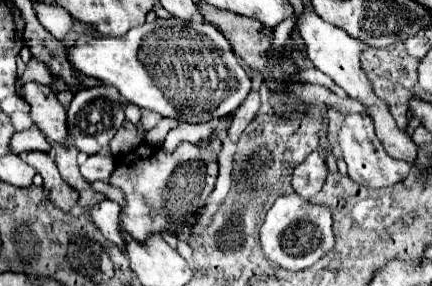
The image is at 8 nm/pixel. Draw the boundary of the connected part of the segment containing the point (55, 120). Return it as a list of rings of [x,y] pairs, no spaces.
[[[27,82],[23,86],[23,94],[25,94],[25,100],[31,104],[31,118],[35,126],[49,140],[61,146],[67,146],[67,138],[69,138],[69,132],[65,130],[67,110],[51,92],[51,88],[37,82]]]

